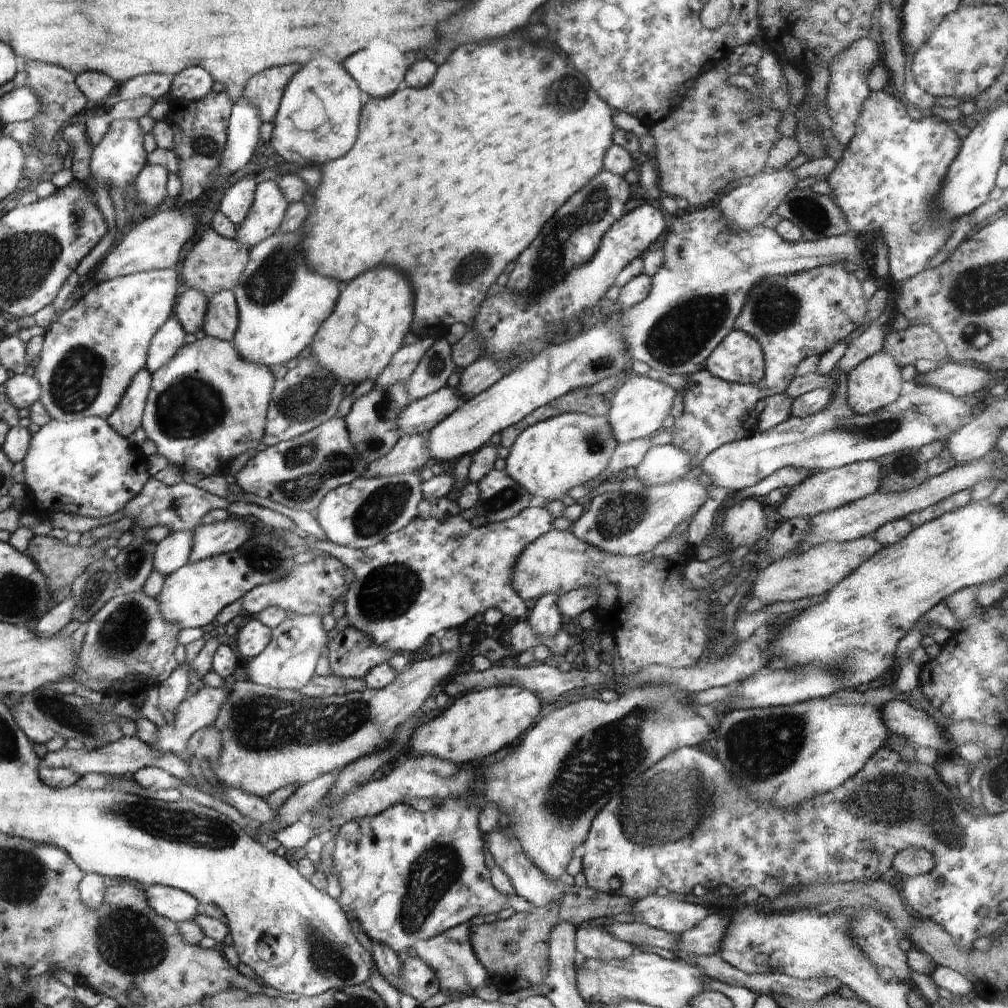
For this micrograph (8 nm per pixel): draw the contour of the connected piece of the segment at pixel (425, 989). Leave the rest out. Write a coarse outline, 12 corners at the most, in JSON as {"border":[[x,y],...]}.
{"border":[[420,958],[401,962],[403,988],[423,1003],[440,991],[435,972]]}

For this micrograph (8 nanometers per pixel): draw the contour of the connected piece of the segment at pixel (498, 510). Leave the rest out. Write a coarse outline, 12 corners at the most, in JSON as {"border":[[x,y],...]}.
{"border":[[504,470],[477,483],[476,516],[508,520],[530,506],[532,496]]}

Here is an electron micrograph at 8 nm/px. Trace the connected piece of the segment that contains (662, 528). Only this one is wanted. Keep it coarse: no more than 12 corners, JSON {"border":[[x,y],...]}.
{"border":[[704,474],[609,480],[570,531],[603,553],[654,550],[704,504]]}

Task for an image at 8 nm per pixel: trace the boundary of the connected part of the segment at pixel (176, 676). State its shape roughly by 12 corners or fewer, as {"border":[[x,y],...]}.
{"border":[[178,665],[158,686],[158,709],[176,713],[191,684],[189,666]]}

